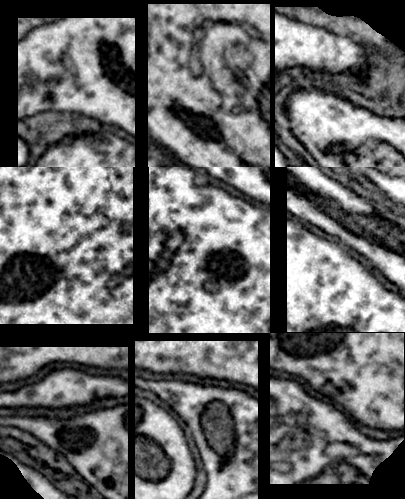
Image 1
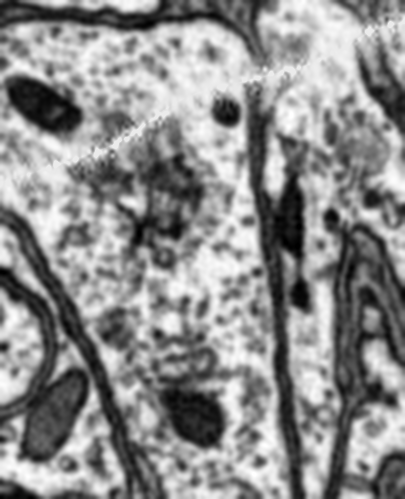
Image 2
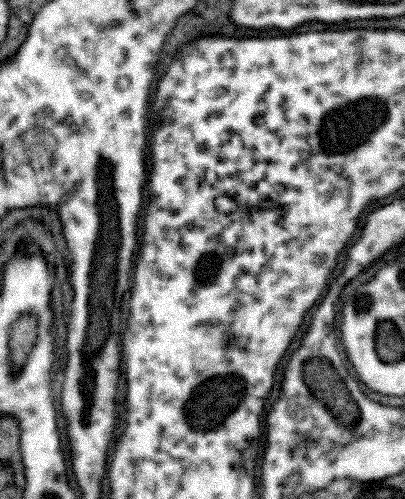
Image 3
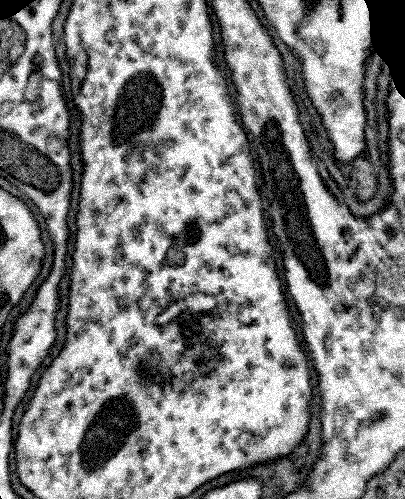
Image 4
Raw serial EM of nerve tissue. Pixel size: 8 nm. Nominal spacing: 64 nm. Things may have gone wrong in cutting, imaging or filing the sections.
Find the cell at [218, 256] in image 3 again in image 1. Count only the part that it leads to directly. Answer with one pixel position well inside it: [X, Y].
[35, 251]

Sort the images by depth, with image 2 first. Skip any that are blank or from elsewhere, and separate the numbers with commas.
2, 4, 3, 1

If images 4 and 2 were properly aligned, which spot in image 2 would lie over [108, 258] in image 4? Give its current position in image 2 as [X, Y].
[102, 281]

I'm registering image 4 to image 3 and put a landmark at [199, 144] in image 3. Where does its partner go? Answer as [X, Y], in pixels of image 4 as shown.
[246, 345]

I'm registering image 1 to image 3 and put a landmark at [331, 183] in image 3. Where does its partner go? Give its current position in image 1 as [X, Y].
[69, 302]

